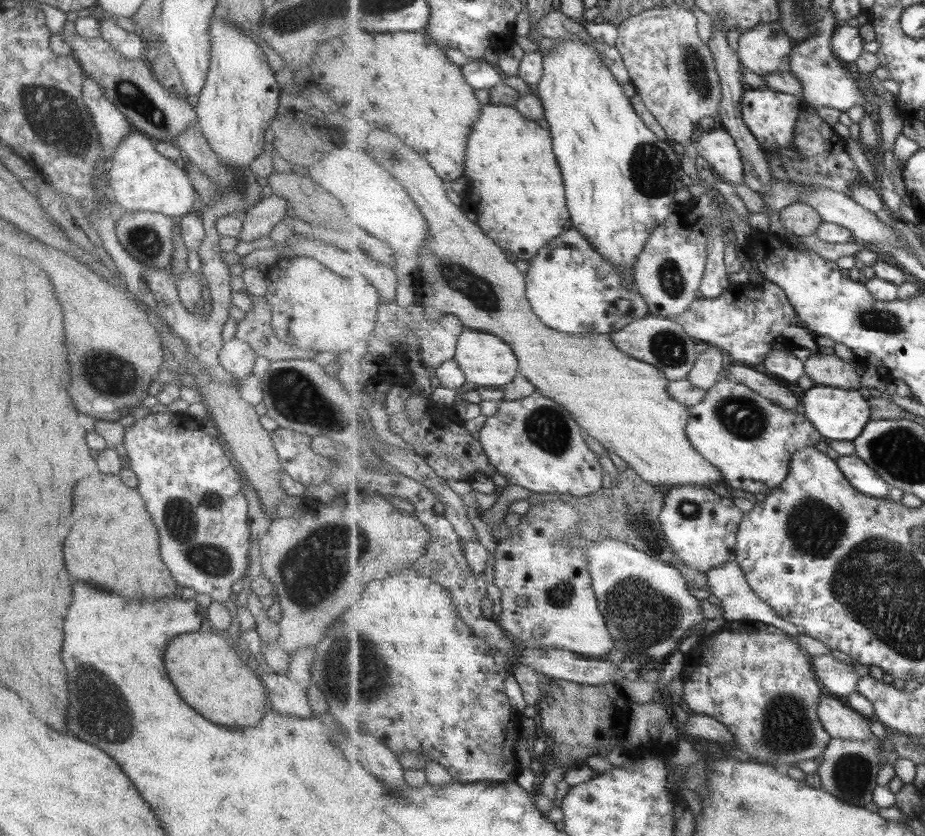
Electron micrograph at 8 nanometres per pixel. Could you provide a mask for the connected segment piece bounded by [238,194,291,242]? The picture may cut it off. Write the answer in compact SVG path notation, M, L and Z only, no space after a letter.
M273 194L262 197L242 216L243 226L238 240L253 242L269 235L288 214L291 213L282 196Z

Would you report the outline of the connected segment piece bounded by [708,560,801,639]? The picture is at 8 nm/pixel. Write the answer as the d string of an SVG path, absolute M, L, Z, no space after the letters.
M736 561L727 562L718 568L714 568L709 574L709 582L711 592L722 600L722 606L725 608L726 620L741 621L741 620L755 620L766 624L771 624L782 628L782 630L790 633L796 639L800 634L800 629L792 621L782 618L775 608L772 608L768 602L762 600L761 596L755 593L755 590L750 585L746 572L743 570L742 565Z

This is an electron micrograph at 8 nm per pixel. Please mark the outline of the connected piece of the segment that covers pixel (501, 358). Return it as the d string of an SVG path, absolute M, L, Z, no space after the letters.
M467 328L462 333L455 359L461 364L468 381L479 387L504 388L506 385L513 383L517 376L521 374L521 360L518 358L514 347L494 333Z

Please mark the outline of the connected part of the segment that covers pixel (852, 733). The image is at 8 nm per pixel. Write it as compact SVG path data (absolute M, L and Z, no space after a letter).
M822 694L820 698L820 719L833 738L844 740L874 740L876 733L872 731L872 721L850 704L837 699L834 695Z

